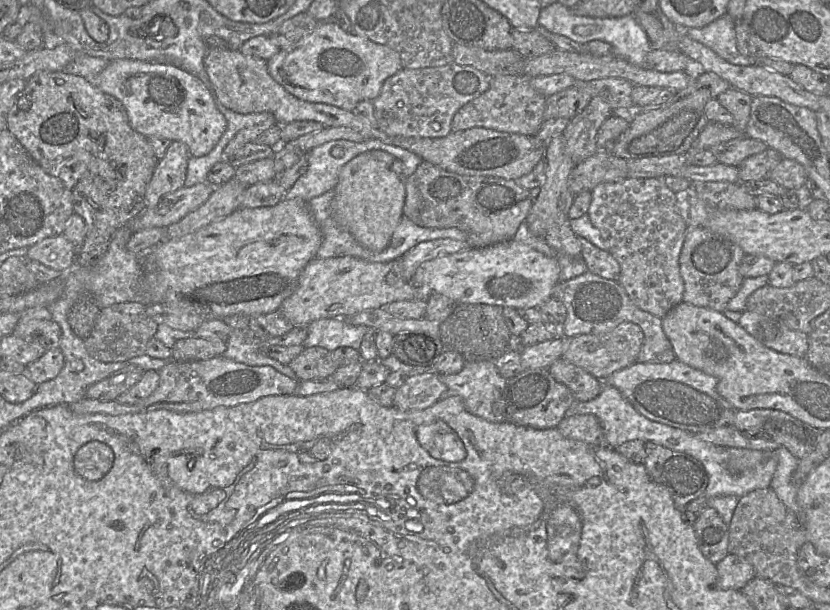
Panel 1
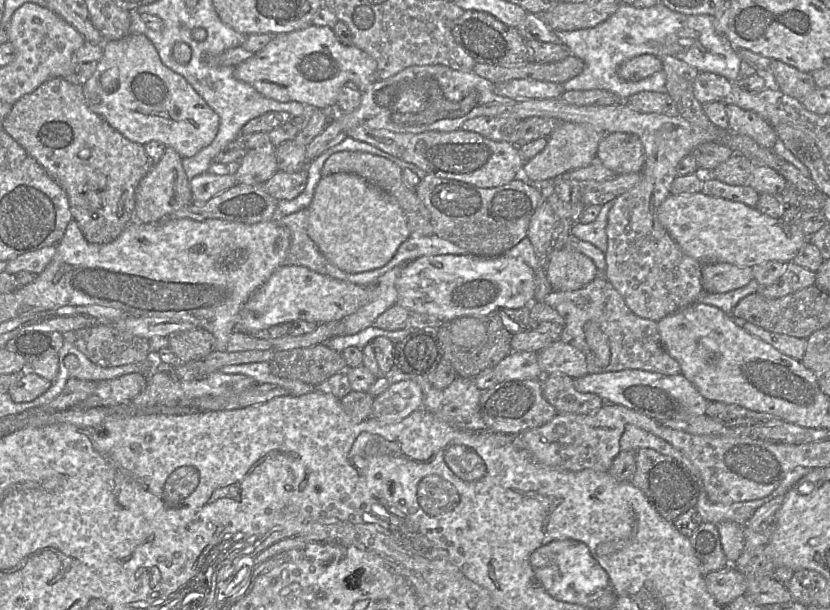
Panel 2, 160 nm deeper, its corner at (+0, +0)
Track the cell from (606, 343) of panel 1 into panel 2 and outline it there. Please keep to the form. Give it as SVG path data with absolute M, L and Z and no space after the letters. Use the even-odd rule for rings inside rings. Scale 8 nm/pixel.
M561 340L538 352L538 364L542 377L562 373L576 379L588 374L584 353Z

